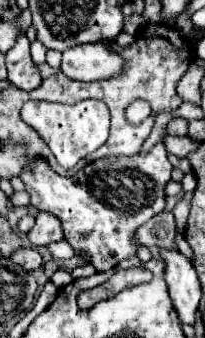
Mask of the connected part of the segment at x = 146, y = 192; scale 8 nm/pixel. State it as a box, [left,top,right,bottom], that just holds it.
[21,139,171,271]

